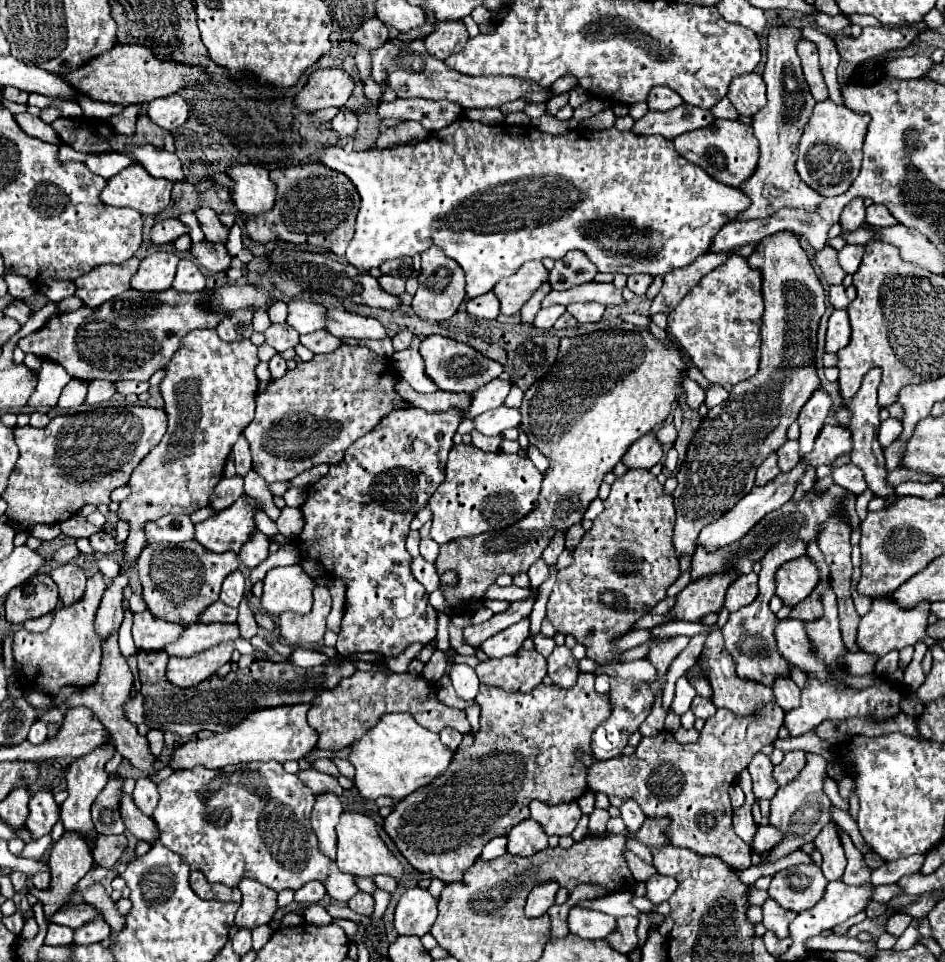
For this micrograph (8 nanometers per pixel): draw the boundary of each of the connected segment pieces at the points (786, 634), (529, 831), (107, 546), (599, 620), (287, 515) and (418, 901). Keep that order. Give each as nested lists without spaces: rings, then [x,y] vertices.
[[[778,618],[774,626],[774,638],[778,644],[778,652],[786,660],[800,666],[804,672],[816,672],[818,676],[826,674],[826,664],[814,656],[812,644],[800,620]]]
[[[532,818],[522,820],[518,826],[508,832],[508,850],[510,854],[530,856],[548,848],[548,834],[542,832],[542,824],[536,824]]]
[[[104,530],[98,534],[92,534],[88,540],[90,540],[90,546],[94,548],[94,552],[100,552],[100,554],[122,552],[122,548],[124,548],[124,542],[118,542],[114,536],[106,534]]]
[[[628,470],[612,484],[612,492],[604,500],[604,512],[592,522],[592,528],[576,546],[574,564],[558,572],[556,586],[546,606],[546,620],[550,620],[558,632],[574,634],[574,638],[588,648],[588,658],[616,662],[620,652],[614,650],[612,640],[626,634],[630,626],[646,614],[646,608],[658,604],[666,596],[668,586],[678,578],[678,558],[672,546],[674,520],[672,494],[666,494],[664,486],[648,470]]]
[[[282,508],[278,520],[276,520],[278,532],[284,534],[286,538],[294,540],[298,536],[298,532],[302,530],[302,512],[298,508]]]
[[[420,886],[408,888],[396,904],[394,928],[398,934],[424,936],[438,916],[438,900]]]

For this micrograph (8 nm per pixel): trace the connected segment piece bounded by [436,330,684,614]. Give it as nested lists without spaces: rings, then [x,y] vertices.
[[[598,330],[592,334],[560,340],[556,364],[540,382],[534,382],[534,386],[526,390],[520,406],[522,430],[526,432],[528,440],[550,460],[538,496],[538,506],[522,520],[504,530],[478,534],[470,538],[456,538],[440,546],[440,556],[436,560],[438,576],[454,572],[458,578],[454,586],[440,584],[450,614],[464,610],[476,598],[482,600],[486,590],[496,582],[500,574],[528,572],[528,568],[540,558],[542,550],[550,544],[556,532],[566,532],[570,526],[582,520],[588,504],[598,496],[598,488],[606,472],[610,472],[622,460],[632,442],[636,442],[646,432],[658,428],[658,424],[670,414],[672,402],[684,392],[680,384],[682,372],[684,360],[678,354],[678,350],[670,342],[664,348],[660,342],[654,340],[650,332]]]

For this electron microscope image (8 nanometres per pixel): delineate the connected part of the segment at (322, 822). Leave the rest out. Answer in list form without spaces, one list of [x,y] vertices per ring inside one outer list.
[[[334,794],[316,796],[312,810],[312,828],[318,838],[318,848],[330,860],[336,860],[336,824],[342,814],[342,804]]]

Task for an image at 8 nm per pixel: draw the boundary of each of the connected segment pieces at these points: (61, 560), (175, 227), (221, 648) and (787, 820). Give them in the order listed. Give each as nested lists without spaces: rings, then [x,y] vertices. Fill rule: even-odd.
[[[68,544],[68,546],[64,546],[64,548],[60,548],[54,556],[52,556],[52,560],[56,560],[58,564],[68,564],[68,562],[72,562],[76,556],[80,556],[82,552],[74,546],[74,544]]]
[[[168,218],[168,220],[156,222],[152,226],[150,238],[154,244],[166,244],[166,242],[174,242],[178,236],[182,236],[186,232],[188,232],[188,228],[178,218]]]
[[[222,642],[218,646],[212,646],[200,654],[188,656],[188,658],[176,658],[172,656],[168,660],[168,672],[166,678],[170,684],[186,688],[186,686],[194,686],[206,678],[210,678],[212,674],[216,674],[216,670],[230,662],[234,648],[232,642]]]
[[[808,752],[806,754],[806,766],[798,774],[798,778],[794,778],[788,786],[778,788],[776,796],[770,800],[772,802],[770,816],[768,816],[770,826],[776,826],[780,832],[784,832],[784,838],[766,854],[764,864],[776,862],[778,858],[784,858],[784,856],[800,850],[802,844],[812,842],[818,836],[818,832],[822,830],[822,826],[830,822],[830,814],[828,814],[830,800],[822,790],[822,776],[826,774],[826,764],[828,762],[824,760],[824,756]]]

